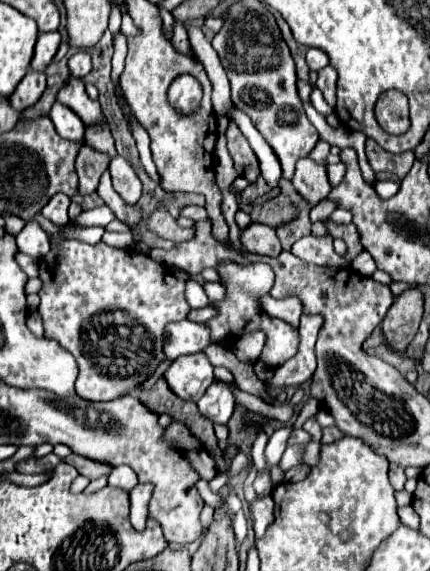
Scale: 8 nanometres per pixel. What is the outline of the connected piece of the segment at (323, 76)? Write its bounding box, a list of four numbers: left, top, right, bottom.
[316,65,338,107]

